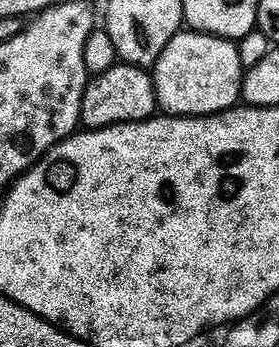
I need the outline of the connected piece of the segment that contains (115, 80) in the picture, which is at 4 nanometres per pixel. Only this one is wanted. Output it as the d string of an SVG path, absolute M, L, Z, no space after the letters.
M115 65L107 71L95 74L86 84L82 98L81 126L91 131L102 131L105 127L115 127L121 123L142 123L159 114L158 94L154 88L154 76L149 70L129 65Z

